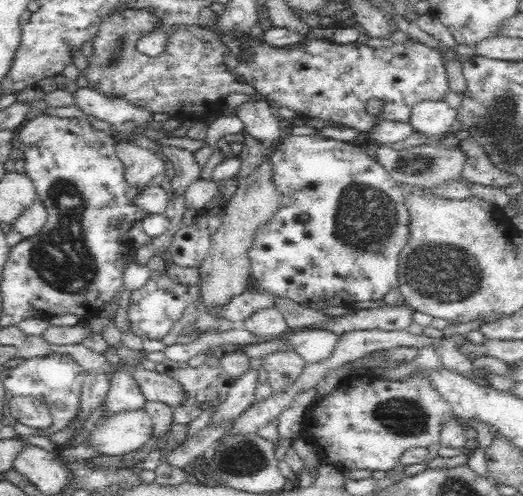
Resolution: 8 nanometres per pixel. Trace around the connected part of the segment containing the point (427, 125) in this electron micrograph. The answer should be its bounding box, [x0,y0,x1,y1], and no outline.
[409,101,456,136]

